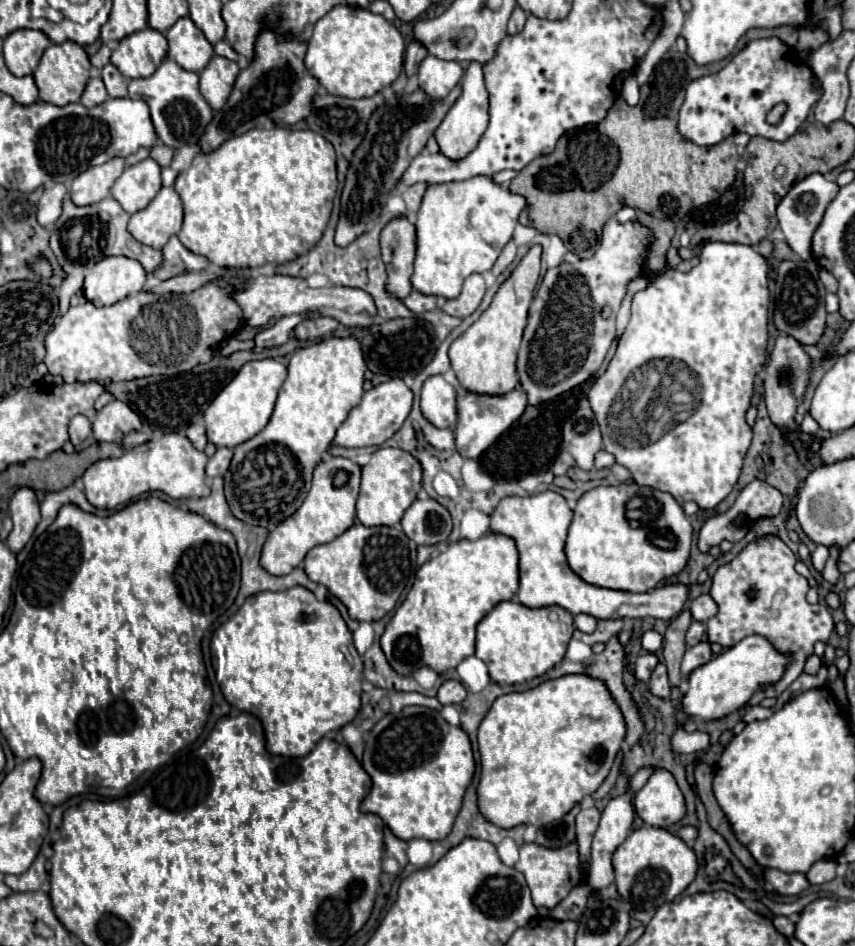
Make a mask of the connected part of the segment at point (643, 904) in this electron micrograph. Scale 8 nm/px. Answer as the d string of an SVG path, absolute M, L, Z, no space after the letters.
M641 826L633 830L627 840L613 854L615 884L623 900L633 900L637 910L653 910L679 896L695 878L697 856L675 834L655 826Z

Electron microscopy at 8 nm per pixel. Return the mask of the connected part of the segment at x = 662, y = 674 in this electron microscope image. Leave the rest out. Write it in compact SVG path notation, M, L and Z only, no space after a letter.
M659 664L653 674L651 674L651 680L649 680L649 688L655 696L659 698L669 698L671 696L671 684L669 684L669 678L667 678L667 668L665 664Z

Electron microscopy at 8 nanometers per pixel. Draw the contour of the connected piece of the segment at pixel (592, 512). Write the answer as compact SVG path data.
M635 482L597 486L577 500L573 512L565 554L573 572L589 584L647 592L661 580L679 574L689 560L693 526L681 504L667 492Z

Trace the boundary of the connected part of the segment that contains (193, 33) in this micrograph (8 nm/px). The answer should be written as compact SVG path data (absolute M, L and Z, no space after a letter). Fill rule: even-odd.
M189 16L179 18L165 34L169 42L167 56L177 60L181 68L201 72L213 56L213 46L205 40L203 32L193 24Z

